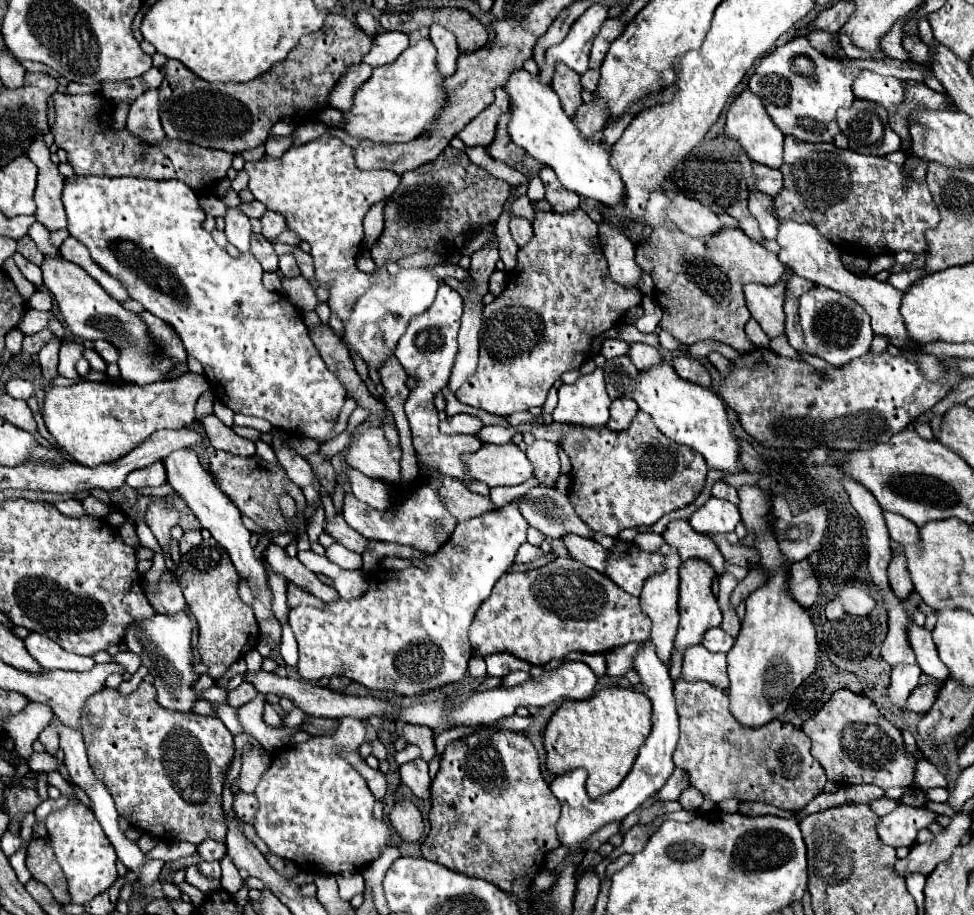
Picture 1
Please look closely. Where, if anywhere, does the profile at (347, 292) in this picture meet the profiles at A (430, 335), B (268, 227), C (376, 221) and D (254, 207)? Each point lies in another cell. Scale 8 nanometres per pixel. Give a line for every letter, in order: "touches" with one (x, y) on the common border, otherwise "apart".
A: apart
B: touches (281, 215)
C: touches (366, 214)
D: touches (261, 203)

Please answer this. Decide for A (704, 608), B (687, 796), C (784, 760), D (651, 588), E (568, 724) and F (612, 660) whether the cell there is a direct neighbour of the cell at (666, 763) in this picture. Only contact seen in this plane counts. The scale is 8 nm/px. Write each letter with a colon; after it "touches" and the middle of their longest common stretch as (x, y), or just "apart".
A: touches (669, 673)
B: apart
C: touches (678, 723)
D: touches (657, 654)
E: touches (631, 766)
F: touches (635, 656)

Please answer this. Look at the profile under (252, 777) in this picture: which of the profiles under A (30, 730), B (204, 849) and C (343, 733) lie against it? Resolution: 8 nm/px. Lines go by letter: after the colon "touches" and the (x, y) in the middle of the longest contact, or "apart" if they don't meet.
A: apart
B: apart
C: touches (263, 773)

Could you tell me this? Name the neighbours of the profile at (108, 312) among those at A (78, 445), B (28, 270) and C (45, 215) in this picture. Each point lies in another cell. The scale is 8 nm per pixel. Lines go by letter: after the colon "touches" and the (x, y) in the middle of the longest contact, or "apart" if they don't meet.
A: touches (141, 384)
B: touches (42, 277)
C: apart

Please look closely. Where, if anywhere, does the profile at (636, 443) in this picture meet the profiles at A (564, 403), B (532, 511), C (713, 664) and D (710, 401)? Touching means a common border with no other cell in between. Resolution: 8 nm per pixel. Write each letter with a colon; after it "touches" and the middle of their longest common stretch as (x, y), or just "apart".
A: touches (589, 426)
B: touches (577, 513)
C: apart
D: touches (673, 440)

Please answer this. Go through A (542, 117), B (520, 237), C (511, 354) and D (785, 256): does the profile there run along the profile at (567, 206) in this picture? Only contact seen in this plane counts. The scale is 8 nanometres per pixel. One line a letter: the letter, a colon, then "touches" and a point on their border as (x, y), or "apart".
A: touches (561, 182)
B: apart
C: touches (565, 213)
D: apart

